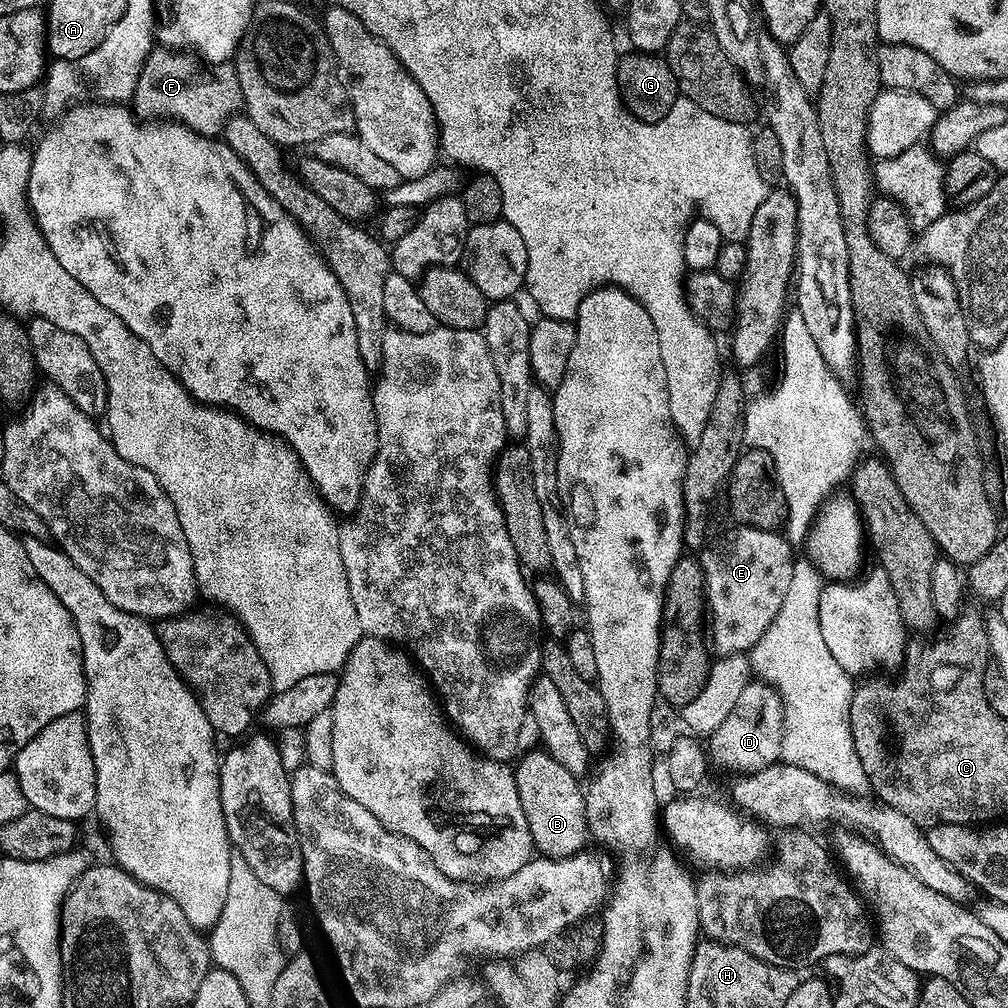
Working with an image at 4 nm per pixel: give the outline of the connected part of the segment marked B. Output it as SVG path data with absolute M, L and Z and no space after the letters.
M545 750L525 752L528 753L515 761L514 771L518 798L530 826L535 851L542 856L572 856L575 852L585 851L587 844L584 843L589 843L590 833L584 801L585 789L579 784L581 781L556 761L551 753Z

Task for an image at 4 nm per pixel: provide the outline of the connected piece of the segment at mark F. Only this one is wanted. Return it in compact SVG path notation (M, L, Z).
M153 50L144 64L142 74L136 83L136 91L130 101L137 117L152 122L157 118L174 120L177 124L185 124L198 134L219 137L228 125L228 120L241 111L244 103L241 82L238 81L238 74L235 65L223 63L219 66L204 69L194 66L188 60L189 53L184 50Z

